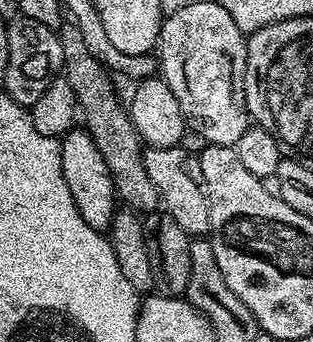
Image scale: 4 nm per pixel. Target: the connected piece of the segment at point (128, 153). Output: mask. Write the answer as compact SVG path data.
M70 21L61 28L60 38L63 47L61 70L64 78L76 89L76 101L84 129L96 141L96 149L100 149L108 169L114 174L114 189L117 198L127 208L137 213L149 213L159 210L160 196L156 185L152 185L152 177L144 169L142 153L144 144L130 120L130 112L118 100L114 92L114 83L110 80L111 72L104 66L102 60L96 58L84 45L84 37L80 29Z

